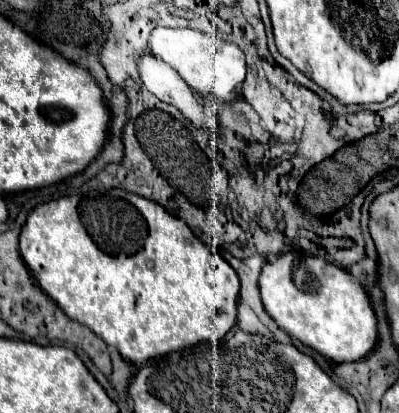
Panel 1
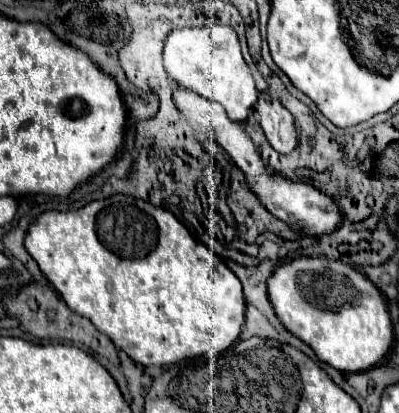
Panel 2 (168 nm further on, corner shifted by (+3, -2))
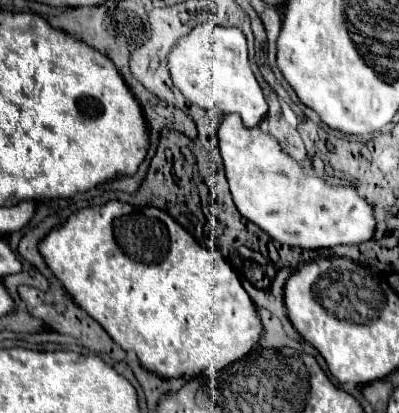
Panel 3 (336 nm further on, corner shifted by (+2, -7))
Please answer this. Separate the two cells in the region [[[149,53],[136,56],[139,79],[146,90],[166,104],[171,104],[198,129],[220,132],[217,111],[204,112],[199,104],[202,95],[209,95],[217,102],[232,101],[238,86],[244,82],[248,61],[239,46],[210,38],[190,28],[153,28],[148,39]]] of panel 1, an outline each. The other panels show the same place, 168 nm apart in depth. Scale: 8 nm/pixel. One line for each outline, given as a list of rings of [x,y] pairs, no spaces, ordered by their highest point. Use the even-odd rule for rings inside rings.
[[[153,28],[148,39],[149,51],[153,56],[163,60],[165,64],[178,72],[182,80],[189,84],[197,95],[209,95],[217,102],[232,101],[238,86],[244,82],[248,61],[239,46],[233,42],[224,42],[210,38],[198,30],[190,28]]]
[[[151,52],[137,55],[136,63],[139,79],[150,94],[153,94],[162,102],[171,104],[176,109],[180,110],[180,112],[182,112],[181,114],[183,114],[194,127],[198,129],[209,129],[214,134],[220,132],[221,127],[219,126],[217,111],[204,112],[205,109],[199,104],[200,96],[193,92],[193,89],[190,88],[189,84],[186,84],[186,81],[182,80],[178,72],[175,72],[169,64],[165,64],[163,60],[153,56]]]

